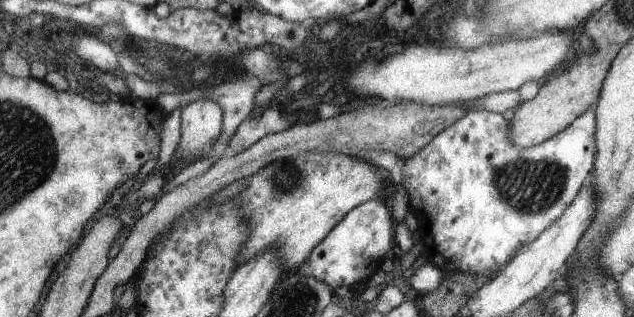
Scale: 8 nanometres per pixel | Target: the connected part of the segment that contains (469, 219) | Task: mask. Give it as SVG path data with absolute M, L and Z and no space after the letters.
M595 105L580 114L570 126L530 147L523 148L513 142L510 121L500 114L474 110L435 135L406 162L401 162L390 152L376 153L375 163L388 171L386 175L392 191L400 185L406 187L407 209L418 220L423 257L442 272L493 277L513 254L538 238L572 203L583 187L586 175L593 169Z

